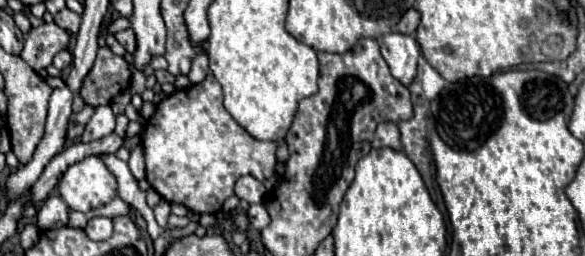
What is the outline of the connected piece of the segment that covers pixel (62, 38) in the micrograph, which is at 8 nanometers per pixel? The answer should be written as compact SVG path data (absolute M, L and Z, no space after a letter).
M41 24L37 28L31 28L31 32L25 36L25 48L21 52L21 58L33 68L41 70L52 64L53 56L67 48L71 34L57 24Z

